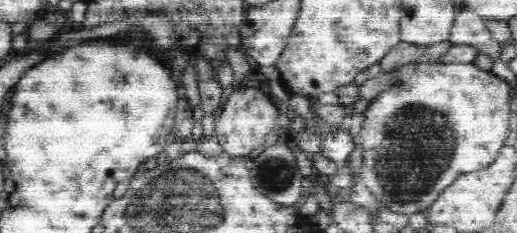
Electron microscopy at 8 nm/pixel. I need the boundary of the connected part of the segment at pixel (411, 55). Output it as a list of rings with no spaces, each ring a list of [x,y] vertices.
[[[401,41],[387,53],[379,62],[379,65],[381,65],[381,71],[387,72],[406,65],[432,63],[439,55],[443,55],[443,53],[447,53],[449,50],[449,42],[439,42],[427,47],[420,47],[420,45]]]

